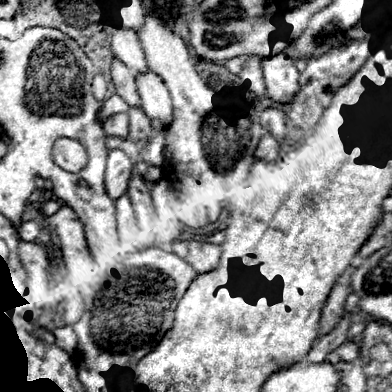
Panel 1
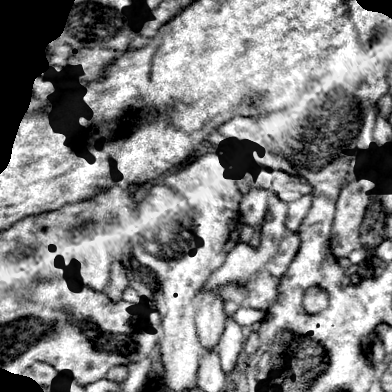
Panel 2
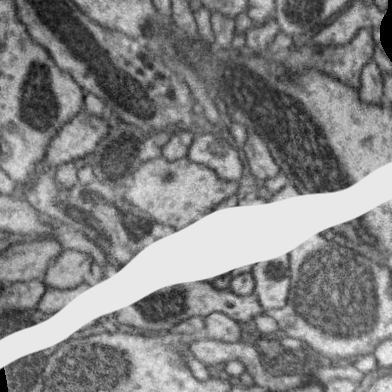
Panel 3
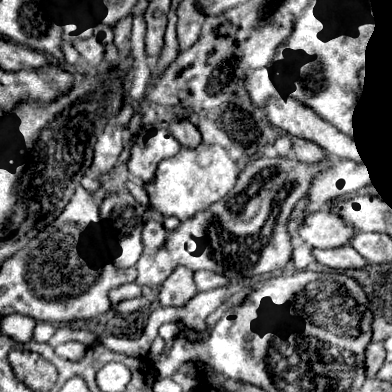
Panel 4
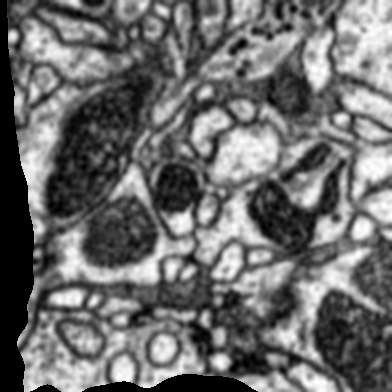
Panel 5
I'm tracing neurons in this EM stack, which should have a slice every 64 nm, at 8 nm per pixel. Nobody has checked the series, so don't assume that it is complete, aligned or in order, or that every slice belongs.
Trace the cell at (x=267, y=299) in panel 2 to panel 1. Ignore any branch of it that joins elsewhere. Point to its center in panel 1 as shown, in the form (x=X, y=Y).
(x=117, y=125)

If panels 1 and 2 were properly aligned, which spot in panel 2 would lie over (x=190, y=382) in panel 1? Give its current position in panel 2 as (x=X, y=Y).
(x=318, y=25)

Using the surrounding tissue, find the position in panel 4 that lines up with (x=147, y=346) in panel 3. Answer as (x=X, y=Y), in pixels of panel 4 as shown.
(x=255, y=291)

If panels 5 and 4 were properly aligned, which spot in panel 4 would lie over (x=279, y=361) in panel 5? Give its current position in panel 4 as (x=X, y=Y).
(x=228, y=387)

